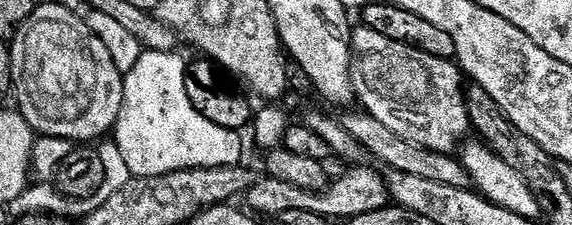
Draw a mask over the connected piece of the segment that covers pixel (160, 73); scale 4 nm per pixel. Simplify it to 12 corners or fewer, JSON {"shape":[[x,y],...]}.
{"shape":[[142,50],[111,135],[130,176],[242,162],[191,105],[183,62]]}

